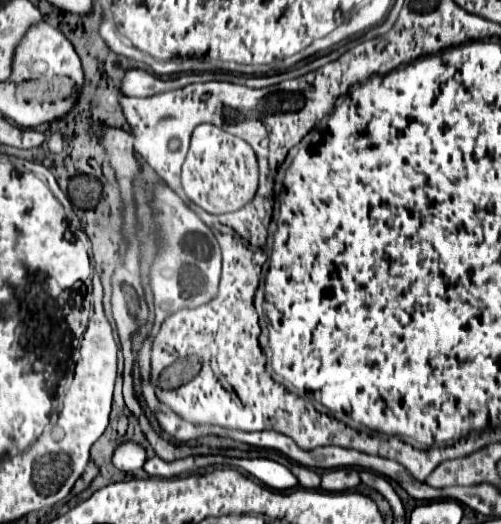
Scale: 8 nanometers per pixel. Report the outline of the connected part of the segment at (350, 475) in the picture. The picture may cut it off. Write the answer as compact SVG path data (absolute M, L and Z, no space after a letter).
M353 467L345 469L331 469L321 475L321 489L325 491L347 491L361 483L359 471Z

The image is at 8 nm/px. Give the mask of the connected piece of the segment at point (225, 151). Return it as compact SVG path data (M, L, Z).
M197 125L191 137L191 149L183 163L183 189L187 197L207 213L231 213L245 207L259 187L259 165L255 151L247 141L223 131L217 125Z

